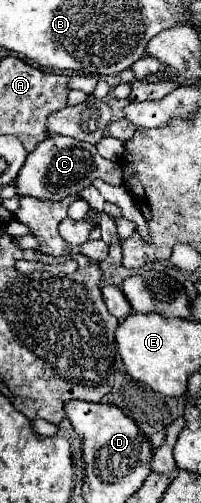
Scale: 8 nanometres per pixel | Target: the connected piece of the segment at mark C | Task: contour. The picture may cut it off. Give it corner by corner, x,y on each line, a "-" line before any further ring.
50,135
40,143
26,159
26,165
16,177
16,193
20,197
36,197
40,201
60,201
68,195
78,195
84,187
92,185
92,179
104,179
110,185
122,185
122,165
102,159
94,145
68,139
64,135

